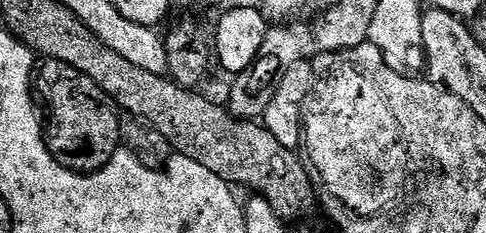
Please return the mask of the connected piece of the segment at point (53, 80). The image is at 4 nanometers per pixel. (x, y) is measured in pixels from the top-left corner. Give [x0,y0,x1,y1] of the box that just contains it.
[35,60,123,173]

